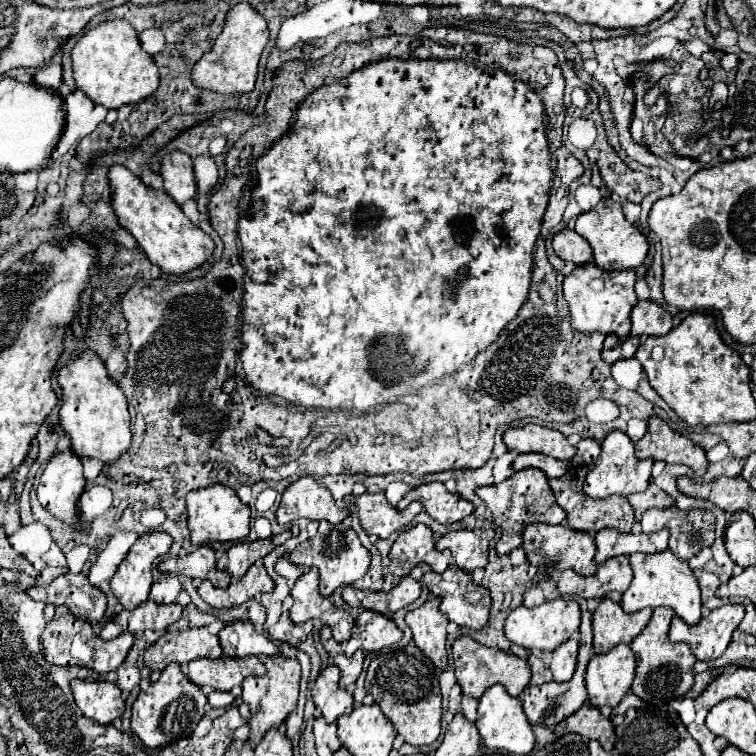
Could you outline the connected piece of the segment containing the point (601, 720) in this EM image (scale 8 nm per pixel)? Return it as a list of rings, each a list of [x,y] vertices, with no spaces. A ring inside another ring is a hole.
[[[583,706],[575,714],[571,714],[567,720],[563,720],[561,724],[555,726],[555,736],[557,738],[561,738],[567,732],[577,732],[585,740],[595,738],[603,744],[605,750],[611,750],[613,744],[615,744],[613,724],[607,716],[603,716],[603,712],[599,708]]]

